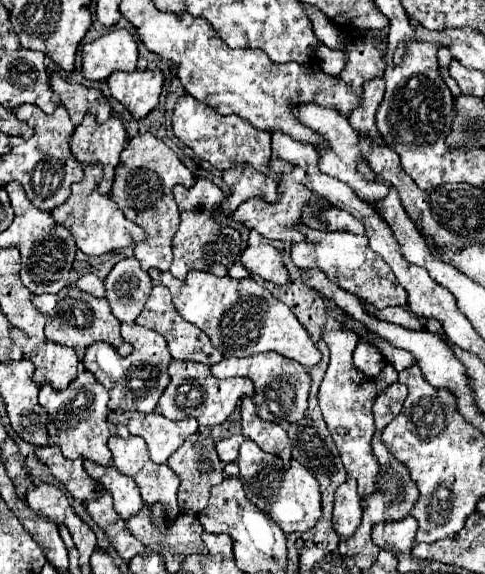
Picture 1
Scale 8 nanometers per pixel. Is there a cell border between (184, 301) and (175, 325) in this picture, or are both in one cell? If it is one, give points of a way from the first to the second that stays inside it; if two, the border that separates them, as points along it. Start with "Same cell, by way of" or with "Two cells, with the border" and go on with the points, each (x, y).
Two cells, with the border (154, 283), (161, 283), (171, 291), (172, 301), (177, 312), (185, 320), (203, 330), (211, 339), (211, 342), (223, 353), (224, 357)

